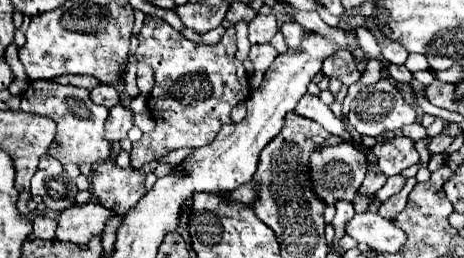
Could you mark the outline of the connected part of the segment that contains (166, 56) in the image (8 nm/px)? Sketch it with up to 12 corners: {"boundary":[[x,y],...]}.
{"boundary":[[147,17],[137,61],[155,71],[141,169],[209,145],[249,95],[235,27],[219,43]]}

